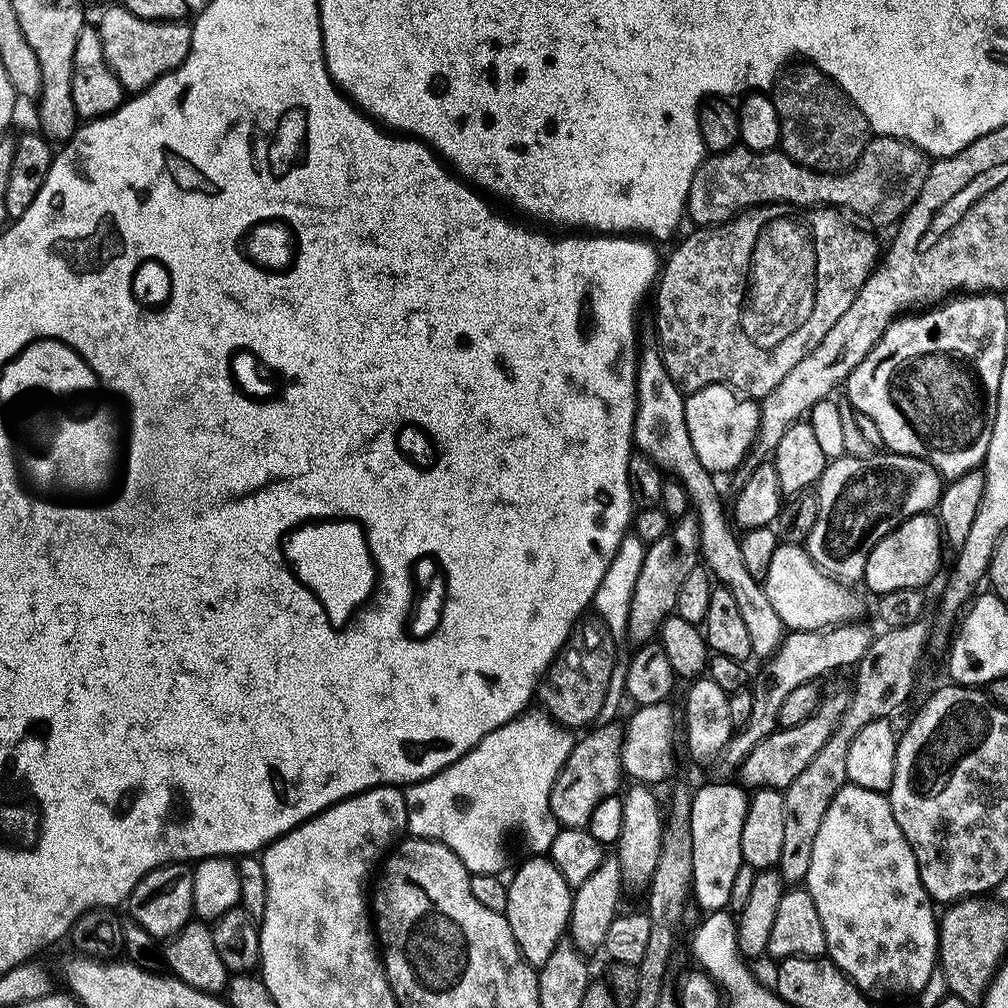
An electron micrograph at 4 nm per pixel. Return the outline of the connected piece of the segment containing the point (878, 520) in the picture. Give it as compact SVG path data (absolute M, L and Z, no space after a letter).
M845 454L839 460L831 461L822 474L818 485L818 526L814 526L814 534L810 534L806 547L817 557L848 555L866 558L891 532L897 532L910 518L931 513L939 505L945 489L944 477L927 460L895 454L877 454L863 460Z

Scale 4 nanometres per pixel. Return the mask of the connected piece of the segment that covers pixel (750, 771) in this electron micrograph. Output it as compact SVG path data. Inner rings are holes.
M840 692L834 693L833 696L825 695L810 720L793 728L780 728L770 738L763 740L754 750L754 754L750 754L750 758L746 758L746 762L740 768L739 783L748 790L787 790L806 770L806 766L814 762L822 746L830 742L834 730L846 714L848 702L849 697L843 696Z

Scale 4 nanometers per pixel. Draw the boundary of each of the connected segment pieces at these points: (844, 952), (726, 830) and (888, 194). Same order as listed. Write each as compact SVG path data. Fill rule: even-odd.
M851 782L830 802L830 810L826 810L826 819L822 821L822 830L814 842L814 859L810 861L810 874L806 881L806 890L814 898L814 906L818 906L818 918L822 918L822 930L826 930L828 956L849 980L864 991L865 996L873 1001L892 1000L895 996L916 996L928 988L932 975L937 975L940 959L940 926L938 912L934 902L926 894L926 886L922 886L922 878L918 870L918 862L914 858L914 850L910 842L906 842L906 834L902 834L902 826L894 818L892 801L883 792L866 790Z
M716 782L705 788L695 789L692 798L692 837L694 838L694 866L692 867L692 887L694 904L701 908L701 913L723 912L728 908L730 893L734 891L734 882L738 879L738 870L742 870L743 824L746 822L750 796L739 783Z
M876 136L869 140L859 162L849 172L839 174L815 172L806 166L798 166L798 162L791 160L783 150L756 153L752 149L737 146L729 152L709 155L705 159L704 165L698 170L690 186L686 216L689 221L693 220L696 226L710 228L735 220L741 212L782 204L797 210L834 208L843 210L845 213L853 212L854 215L861 216L862 219L869 220L880 228L888 228L891 224L899 225L908 215L908 211L916 205L917 198L926 186L926 178L932 173L932 166L933 161L921 148L905 140L889 136Z

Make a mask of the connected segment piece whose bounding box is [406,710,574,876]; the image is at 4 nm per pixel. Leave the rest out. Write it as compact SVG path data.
M529 710L517 720L494 730L470 754L466 754L454 766L442 770L434 778L407 789L408 832L418 840L433 840L444 844L466 866L473 876L500 876L508 864L504 853L504 835L517 828L524 832L528 844L536 854L551 853L555 839L562 831L560 823L552 815L552 791L570 758L574 736L569 729L557 724L547 711Z

